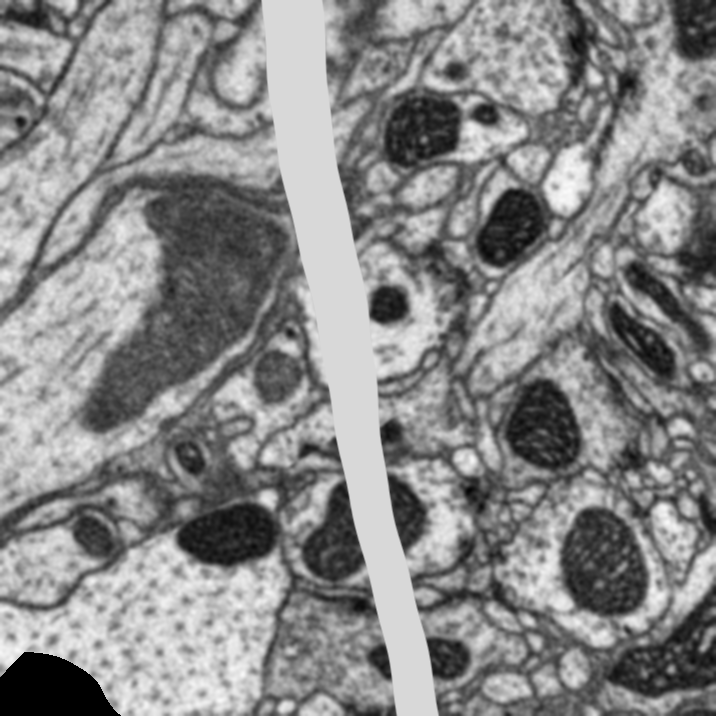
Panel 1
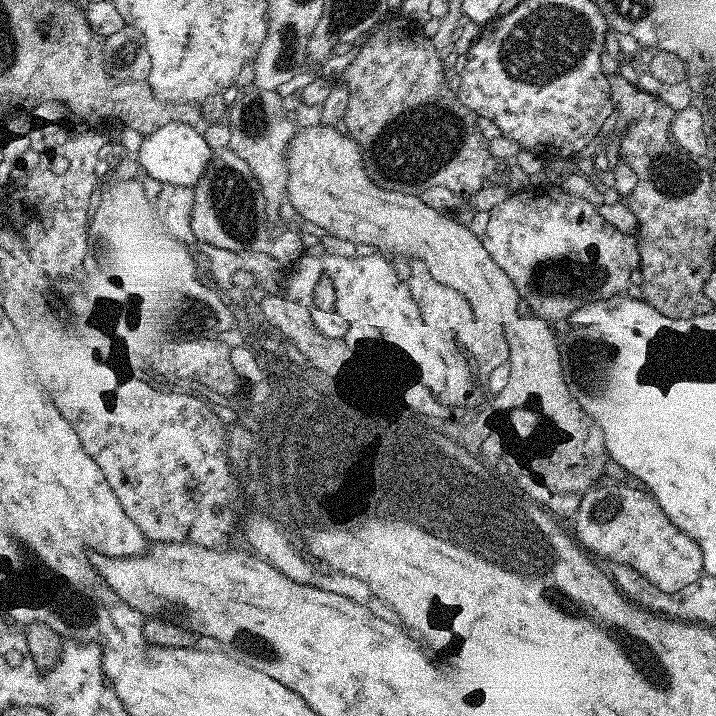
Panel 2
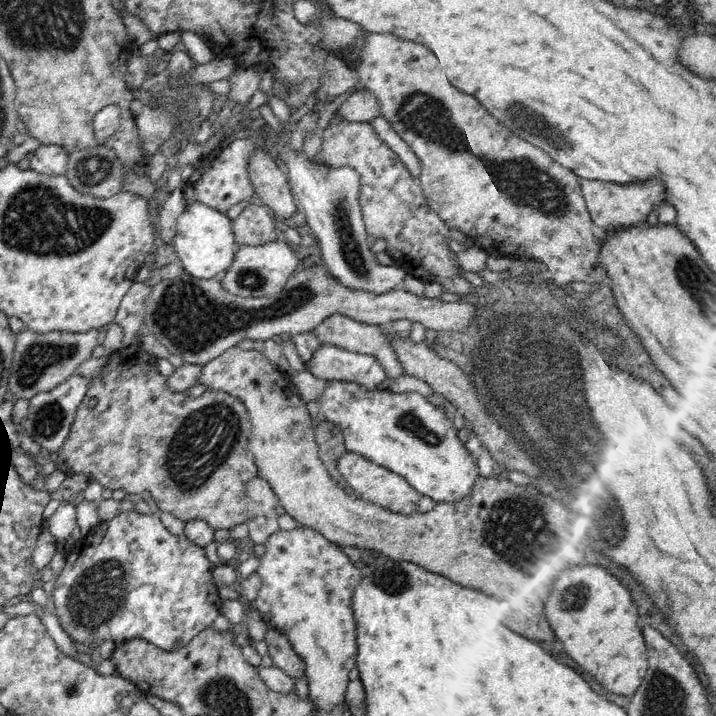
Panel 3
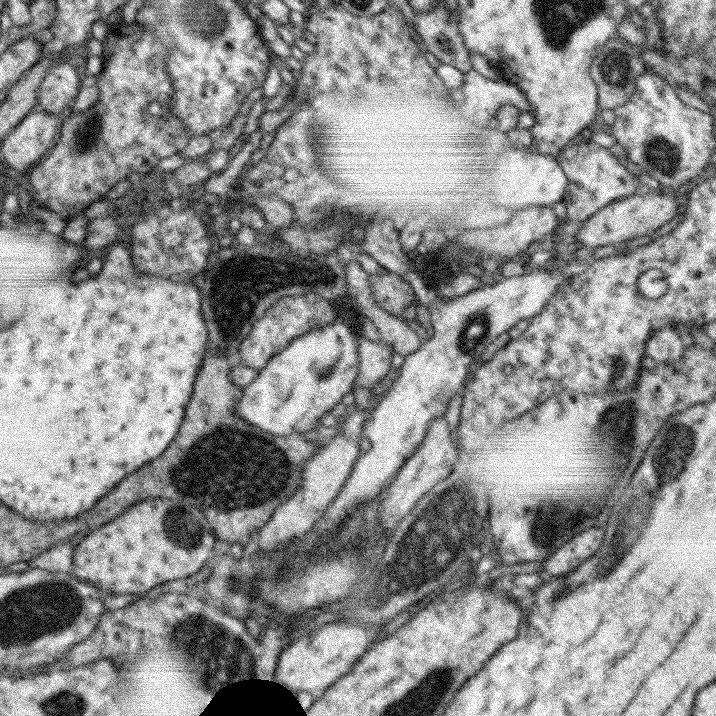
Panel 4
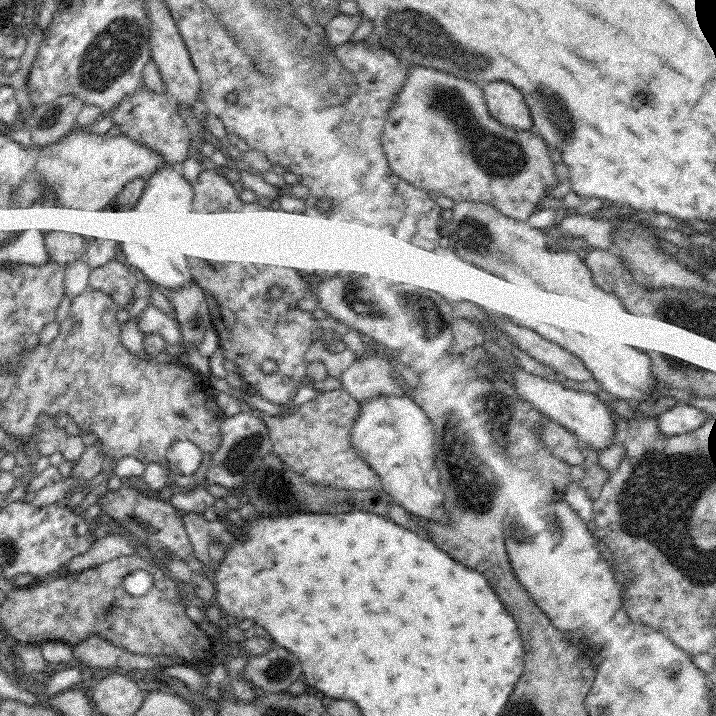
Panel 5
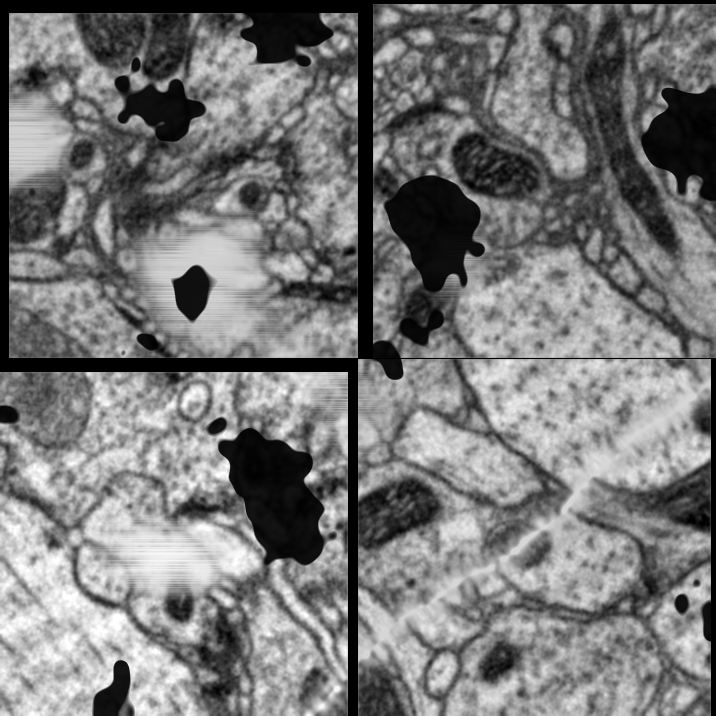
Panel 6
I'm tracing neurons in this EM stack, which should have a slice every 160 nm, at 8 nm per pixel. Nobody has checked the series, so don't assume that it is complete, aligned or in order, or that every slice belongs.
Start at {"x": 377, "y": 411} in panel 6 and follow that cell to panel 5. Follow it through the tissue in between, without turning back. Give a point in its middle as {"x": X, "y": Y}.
{"x": 316, "y": 442}

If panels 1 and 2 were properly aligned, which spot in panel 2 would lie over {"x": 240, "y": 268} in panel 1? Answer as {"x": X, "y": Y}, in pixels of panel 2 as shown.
{"x": 323, "y": 404}

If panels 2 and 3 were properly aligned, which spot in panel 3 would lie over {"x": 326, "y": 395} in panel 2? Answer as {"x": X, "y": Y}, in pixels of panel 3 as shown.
{"x": 429, "y": 327}

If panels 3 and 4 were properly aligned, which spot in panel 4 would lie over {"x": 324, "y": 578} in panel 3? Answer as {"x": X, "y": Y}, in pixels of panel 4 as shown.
{"x": 192, "y": 256}

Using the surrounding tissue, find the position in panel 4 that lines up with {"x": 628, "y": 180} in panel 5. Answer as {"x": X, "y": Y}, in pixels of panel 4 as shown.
{"x": 500, "y": 650}

